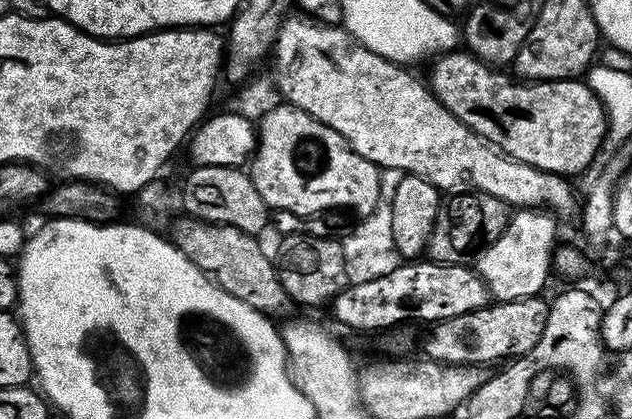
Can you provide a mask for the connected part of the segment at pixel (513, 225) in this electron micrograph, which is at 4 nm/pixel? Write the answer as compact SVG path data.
M532 207L515 210L503 235L475 258L474 269L496 301L534 297L541 292L540 288L547 283L548 273L552 269L551 259L556 245L556 225L553 220L555 218L551 214Z

